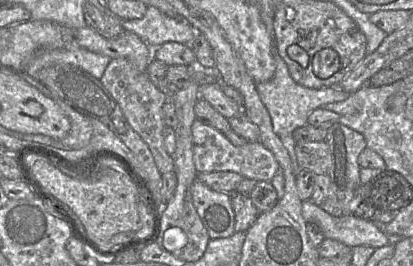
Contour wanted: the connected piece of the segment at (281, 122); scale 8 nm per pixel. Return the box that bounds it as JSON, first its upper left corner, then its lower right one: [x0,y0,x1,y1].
[256,48,350,135]

